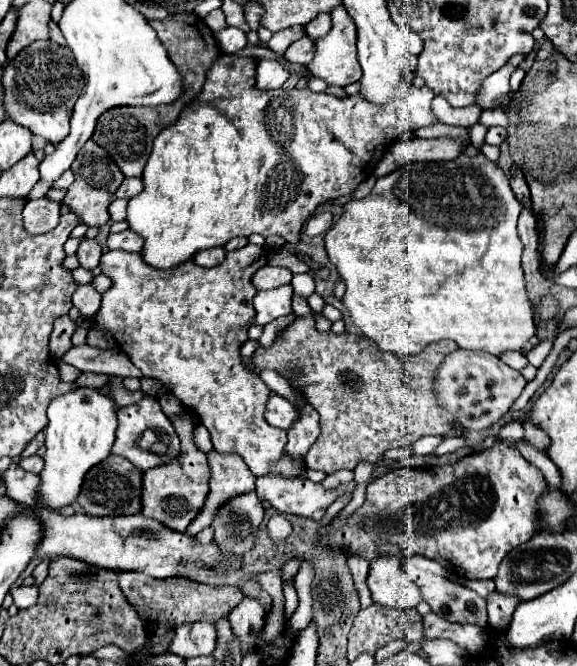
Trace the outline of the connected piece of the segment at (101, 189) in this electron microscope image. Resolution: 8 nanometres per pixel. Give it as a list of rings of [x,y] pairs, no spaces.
[[[88,140],[82,146],[82,152],[78,152],[74,164],[70,166],[74,172],[74,182],[66,190],[66,196],[62,200],[64,206],[68,206],[86,226],[102,226],[110,220],[108,206],[114,202],[114,192],[124,180],[124,174],[118,170],[118,166],[110,160],[110,156],[92,140]]]

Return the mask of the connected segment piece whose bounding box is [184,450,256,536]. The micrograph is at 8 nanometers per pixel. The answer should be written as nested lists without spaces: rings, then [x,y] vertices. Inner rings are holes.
[[[210,450],[206,452],[206,458],[210,464],[210,492],[206,496],[202,512],[198,512],[196,520],[192,520],[192,524],[184,530],[186,536],[194,536],[210,526],[212,516],[220,504],[236,494],[246,494],[254,490],[256,476],[248,470],[238,454],[222,454],[218,450]]]

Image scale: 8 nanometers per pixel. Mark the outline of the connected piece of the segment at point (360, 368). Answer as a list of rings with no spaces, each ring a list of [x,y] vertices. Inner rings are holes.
[[[312,316],[296,318],[278,340],[272,342],[270,348],[258,346],[252,364],[258,370],[290,370],[294,372],[294,386],[302,392],[306,402],[320,414],[320,436],[310,446],[304,462],[306,468],[322,470],[326,474],[348,468],[352,470],[360,460],[368,460],[372,464],[380,462],[382,454],[390,448],[402,448],[414,444],[422,436],[446,436],[452,430],[454,418],[438,408],[434,394],[432,394],[432,378],[440,362],[446,354],[458,350],[458,344],[452,340],[430,344],[424,352],[418,356],[408,356],[404,362],[400,356],[394,356],[392,352],[382,352],[372,340],[358,338],[350,334],[332,334],[332,332],[318,332],[314,326]]]

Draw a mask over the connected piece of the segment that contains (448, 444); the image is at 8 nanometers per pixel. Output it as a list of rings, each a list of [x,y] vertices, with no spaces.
[[[444,438],[442,444],[434,450],[434,456],[442,456],[442,454],[448,454],[452,450],[458,450],[464,446],[464,440],[462,438]]]

